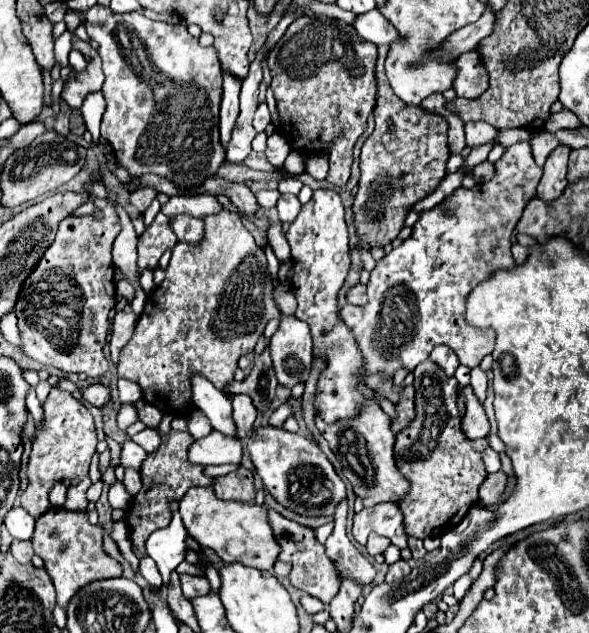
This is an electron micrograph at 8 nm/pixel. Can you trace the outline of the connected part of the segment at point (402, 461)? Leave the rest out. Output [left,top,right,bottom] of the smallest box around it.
[394,361,490,539]

